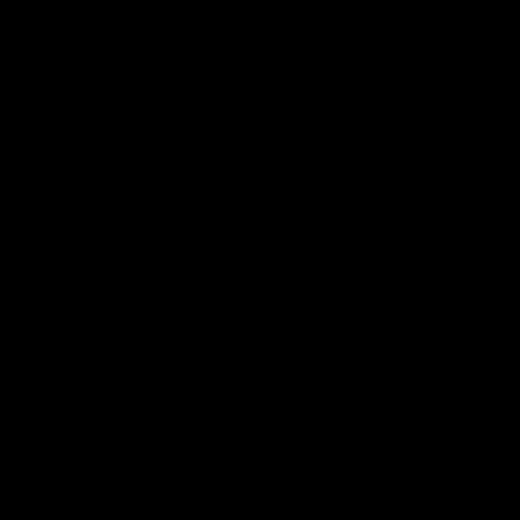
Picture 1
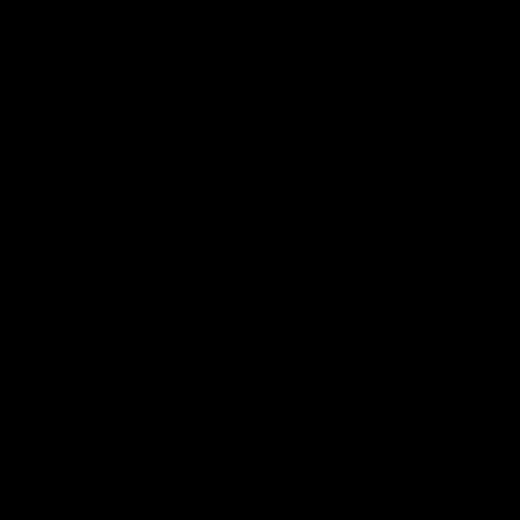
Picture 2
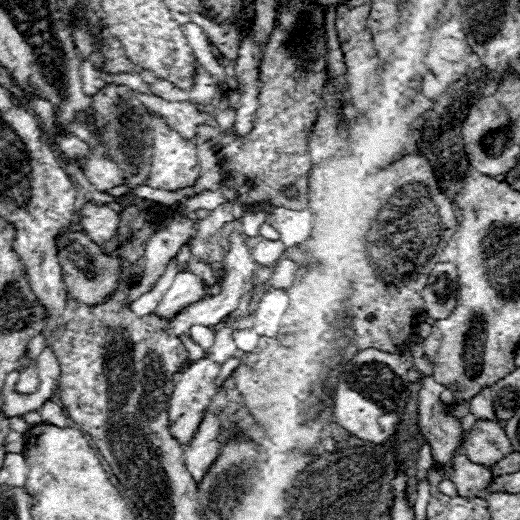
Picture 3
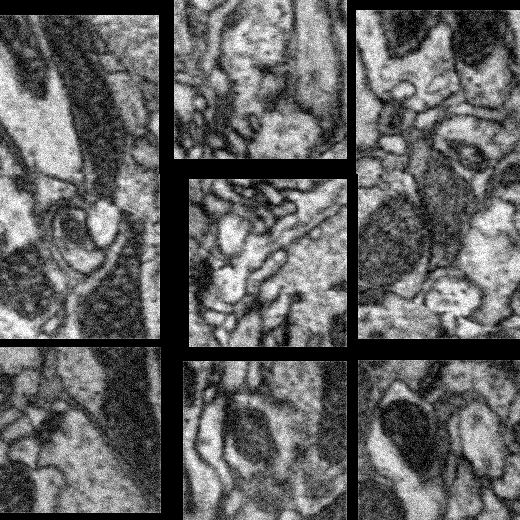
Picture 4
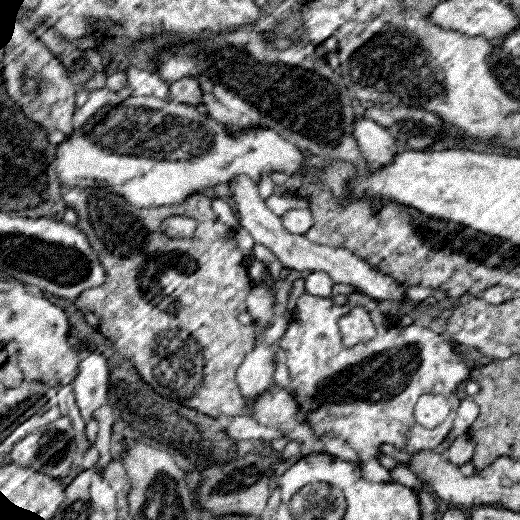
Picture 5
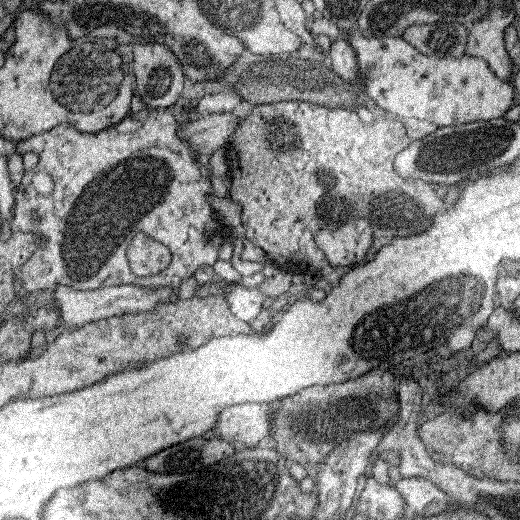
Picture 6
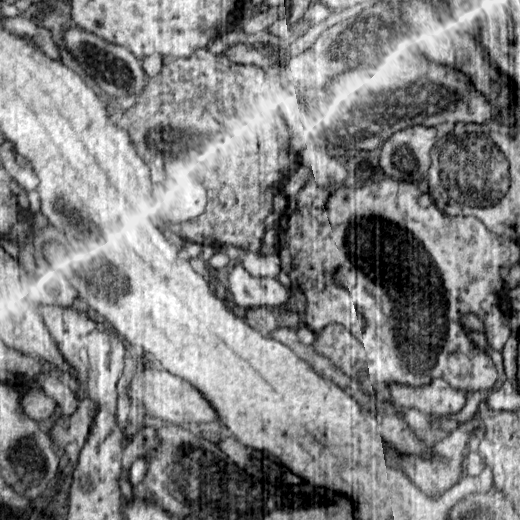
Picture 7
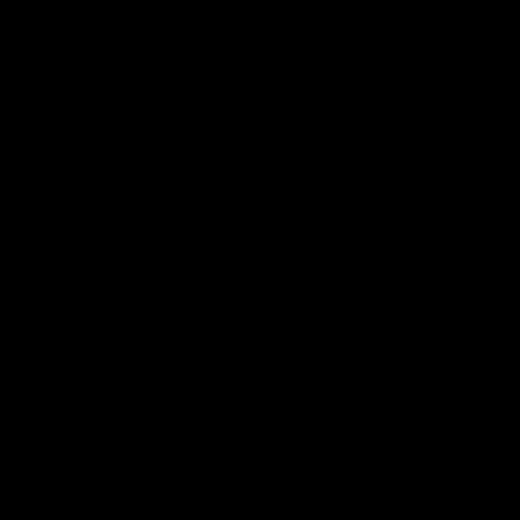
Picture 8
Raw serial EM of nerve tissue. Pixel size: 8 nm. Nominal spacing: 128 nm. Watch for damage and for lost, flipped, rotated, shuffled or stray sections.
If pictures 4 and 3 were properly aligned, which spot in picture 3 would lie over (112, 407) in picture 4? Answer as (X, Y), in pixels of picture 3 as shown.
(105, 419)

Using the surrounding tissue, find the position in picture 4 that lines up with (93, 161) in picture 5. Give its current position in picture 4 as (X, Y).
(307, 474)

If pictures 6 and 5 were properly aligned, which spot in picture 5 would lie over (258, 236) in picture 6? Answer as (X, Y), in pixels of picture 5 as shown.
(250, 282)

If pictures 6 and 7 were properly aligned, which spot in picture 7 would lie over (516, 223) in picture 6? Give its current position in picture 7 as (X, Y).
(35, 116)

